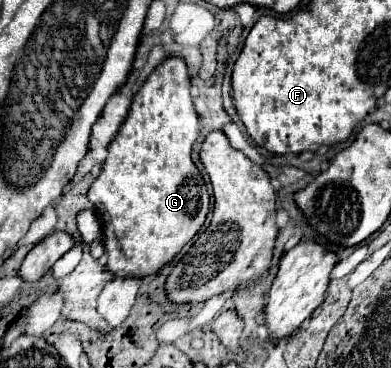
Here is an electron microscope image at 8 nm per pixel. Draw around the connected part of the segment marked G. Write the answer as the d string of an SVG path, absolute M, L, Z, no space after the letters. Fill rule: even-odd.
M181 58L163 60L133 96L129 116L109 146L99 178L89 188L89 200L103 220L107 270L113 276L157 274L205 222L209 194L191 160L199 118L189 90L185 62Z

